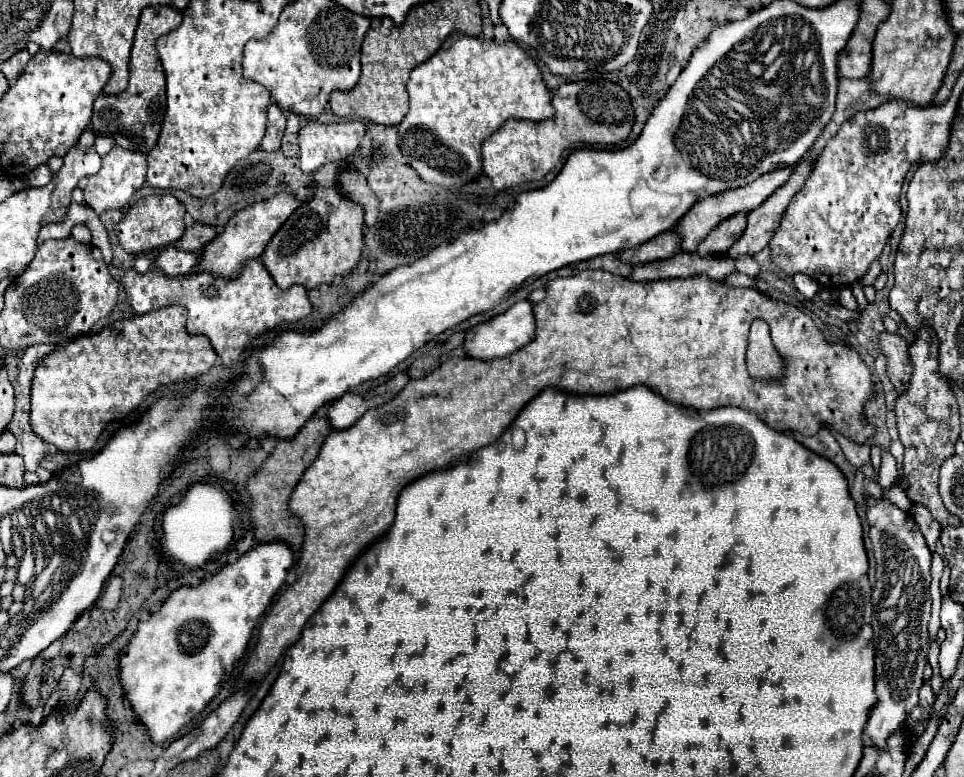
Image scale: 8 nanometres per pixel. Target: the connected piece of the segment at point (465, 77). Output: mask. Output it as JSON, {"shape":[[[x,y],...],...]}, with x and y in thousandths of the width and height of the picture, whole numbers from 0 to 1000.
{"shape":[[[471,41],[465,46],[465,62],[456,62],[446,77],[427,90],[421,116],[425,121],[425,142],[413,160],[415,193],[423,198],[425,214],[436,224],[438,232],[463,242],[485,237],[498,224],[498,188],[527,152],[560,157],[577,147],[571,134],[571,116],[562,103],[562,93],[533,51],[517,57],[512,51],[490,49]]]}

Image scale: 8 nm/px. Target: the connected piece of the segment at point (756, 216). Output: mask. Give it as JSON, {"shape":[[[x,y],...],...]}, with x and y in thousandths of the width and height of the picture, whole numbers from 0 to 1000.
{"shape":[[[832,203],[832,208],[828,208],[828,214],[824,216],[824,224],[820,227],[820,232],[811,242],[807,242],[799,255],[795,255],[790,265],[776,273],[774,299],[763,309],[763,314],[755,324],[757,332],[766,332],[770,327],[786,327],[788,322],[797,317],[801,301],[809,291],[815,265],[820,263],[822,252],[828,250],[828,245],[834,239],[836,229],[842,221],[844,208],[846,208],[844,203]]]}

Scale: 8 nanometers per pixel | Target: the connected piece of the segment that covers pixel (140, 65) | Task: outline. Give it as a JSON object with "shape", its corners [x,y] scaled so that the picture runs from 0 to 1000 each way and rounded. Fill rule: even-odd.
{"shape":[[[154,8],[147,13],[135,72],[133,113],[118,124],[106,121],[98,131],[95,165],[100,172],[114,175],[124,190],[141,193],[147,198],[156,196],[162,188],[166,160],[170,154],[170,142],[172,142],[172,98],[162,67],[162,49],[185,36],[187,28],[189,28],[189,15],[178,8]]]}

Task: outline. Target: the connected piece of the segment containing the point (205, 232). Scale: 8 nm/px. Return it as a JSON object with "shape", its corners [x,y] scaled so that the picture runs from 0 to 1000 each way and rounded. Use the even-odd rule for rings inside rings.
{"shape":[[[199,288],[193,293],[191,304],[180,314],[185,322],[195,322],[195,324],[205,324],[210,322],[216,311],[222,309],[226,296],[216,288]]]}

